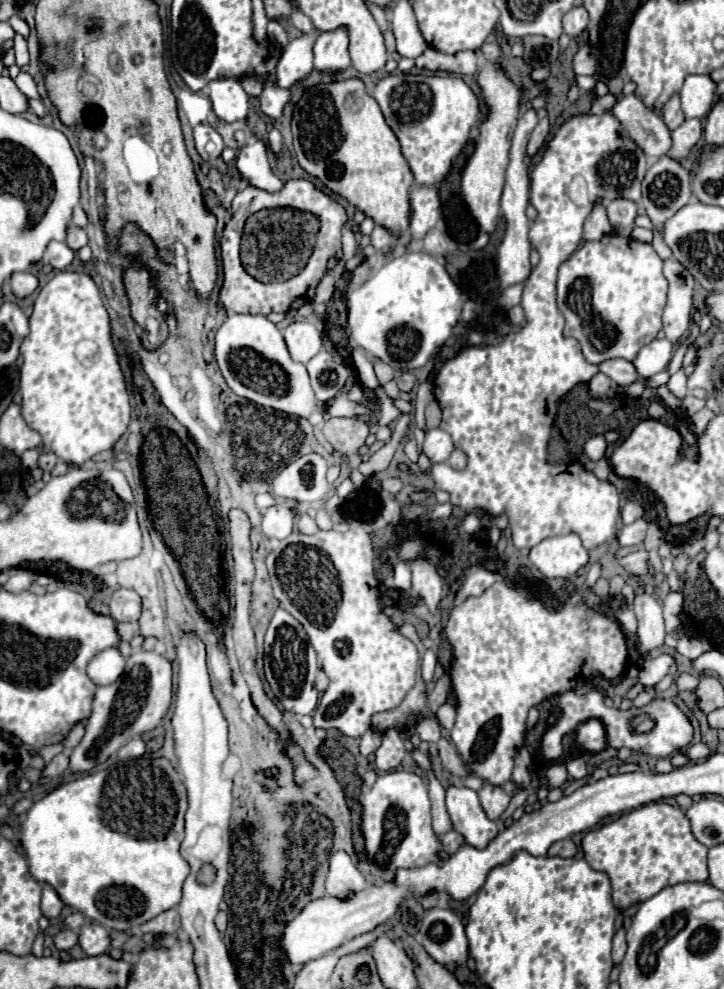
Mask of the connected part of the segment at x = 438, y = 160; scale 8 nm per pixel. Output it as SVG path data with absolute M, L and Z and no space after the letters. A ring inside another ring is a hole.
M391 74L377 82L371 94L385 122L401 142L417 184L437 184L449 172L455 156L469 140L469 130L475 120L481 120L479 100L459 76L413 76Z

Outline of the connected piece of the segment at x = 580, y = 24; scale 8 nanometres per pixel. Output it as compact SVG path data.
M583 6L573 8L571 12L567 12L567 16L563 16L563 30L571 38L581 34L585 28L587 28L587 10Z

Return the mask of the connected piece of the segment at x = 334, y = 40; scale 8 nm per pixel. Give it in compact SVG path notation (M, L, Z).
M337 28L333 32L321 32L313 46L315 70L323 74L337 74L347 70L351 66L347 46L349 38L343 28Z

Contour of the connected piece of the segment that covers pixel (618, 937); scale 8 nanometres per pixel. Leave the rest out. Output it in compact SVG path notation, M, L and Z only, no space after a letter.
M617 928L615 932L615 938L613 938L613 962L619 964L625 956L625 950L627 950L627 942L625 942L625 928Z

